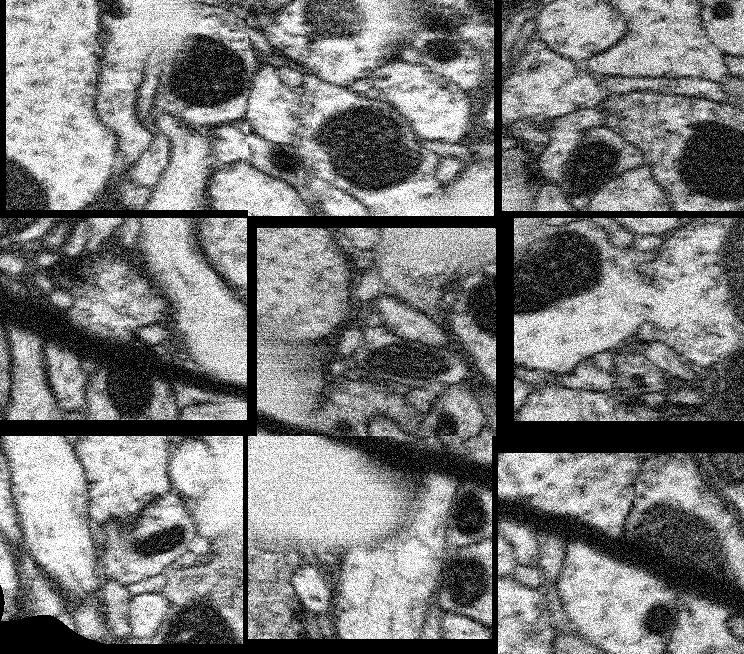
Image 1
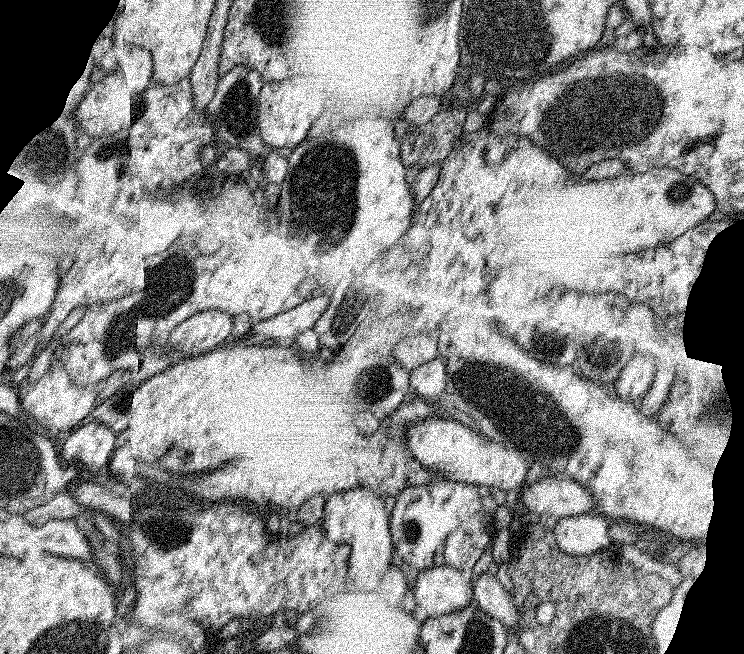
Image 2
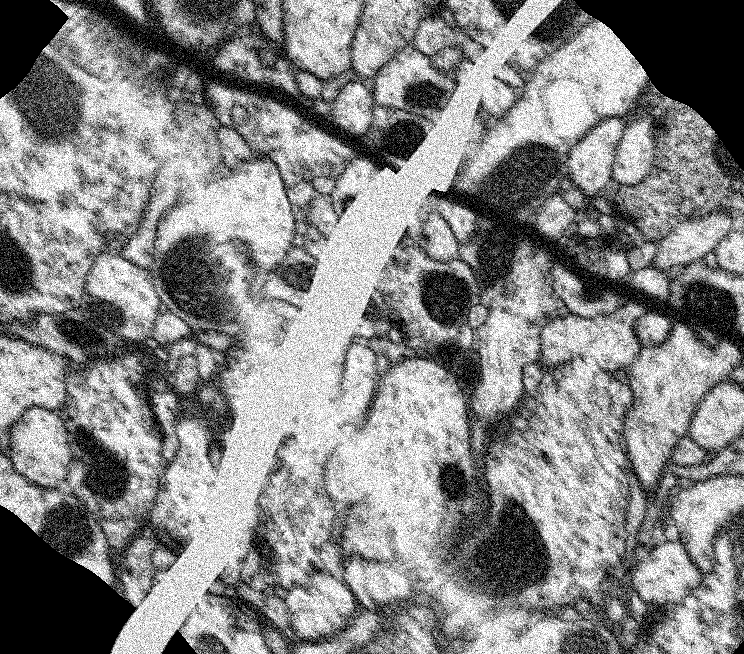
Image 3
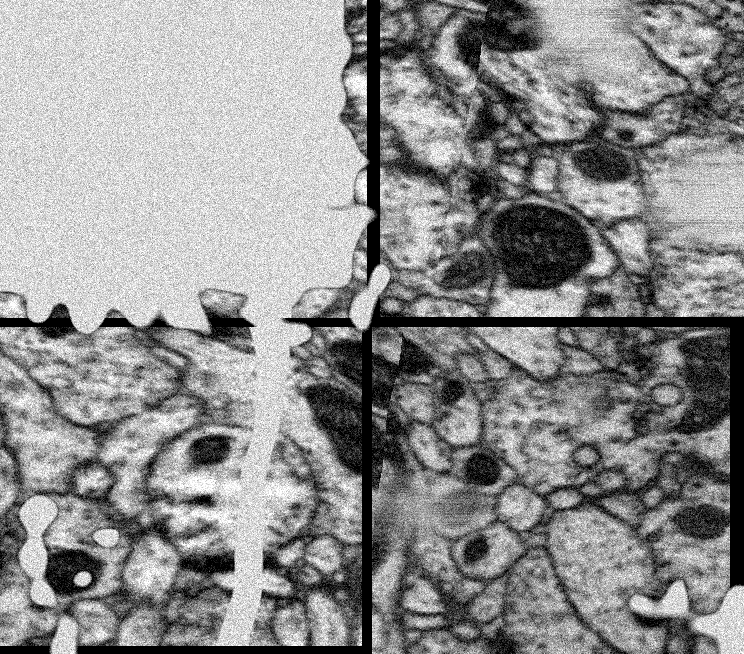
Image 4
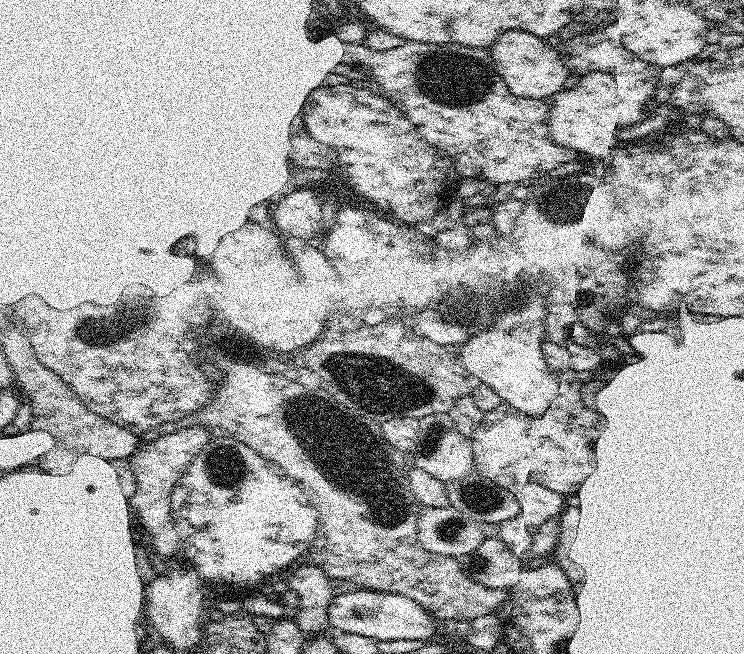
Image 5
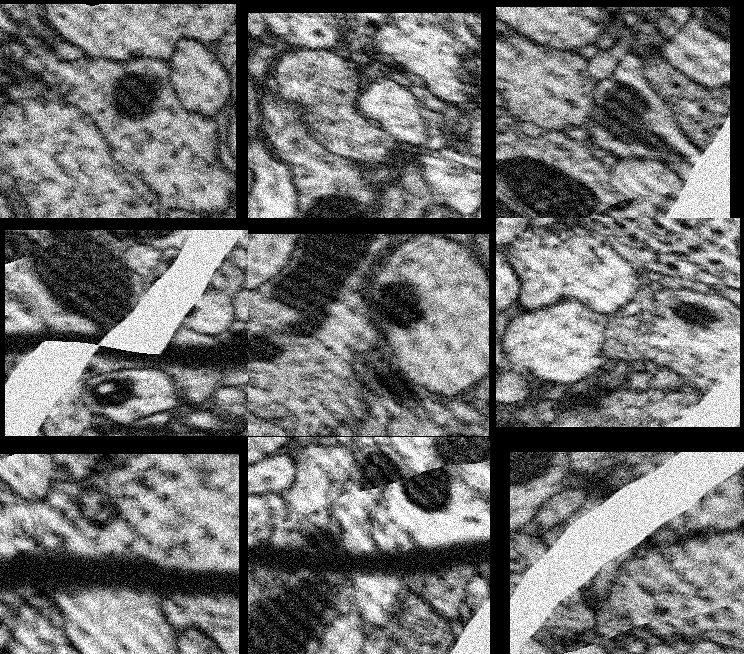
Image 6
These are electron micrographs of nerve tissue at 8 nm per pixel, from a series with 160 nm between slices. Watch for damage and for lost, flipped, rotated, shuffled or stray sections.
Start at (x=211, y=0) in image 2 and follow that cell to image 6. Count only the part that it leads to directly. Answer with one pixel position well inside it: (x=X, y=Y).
(x=565, y=343)

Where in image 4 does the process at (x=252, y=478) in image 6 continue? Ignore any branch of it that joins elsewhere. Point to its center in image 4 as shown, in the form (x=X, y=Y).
(x=91, y=482)

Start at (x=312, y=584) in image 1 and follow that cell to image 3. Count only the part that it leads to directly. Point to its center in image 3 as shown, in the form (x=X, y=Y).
(x=632, y=163)

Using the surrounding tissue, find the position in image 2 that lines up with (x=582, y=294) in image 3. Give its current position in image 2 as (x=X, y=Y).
(x=406, y=524)

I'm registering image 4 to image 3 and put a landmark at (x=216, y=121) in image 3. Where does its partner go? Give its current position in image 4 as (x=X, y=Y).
(x=604, y=363)

